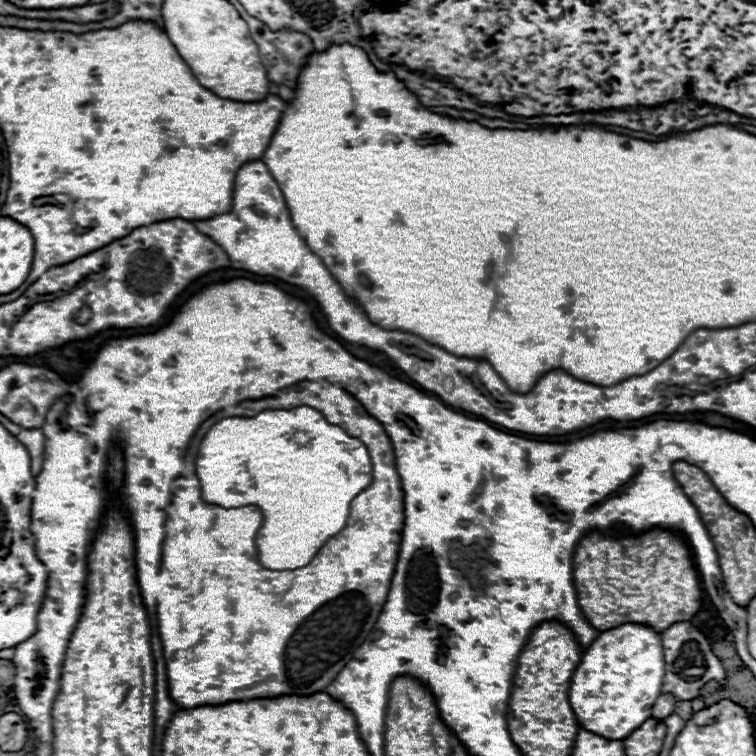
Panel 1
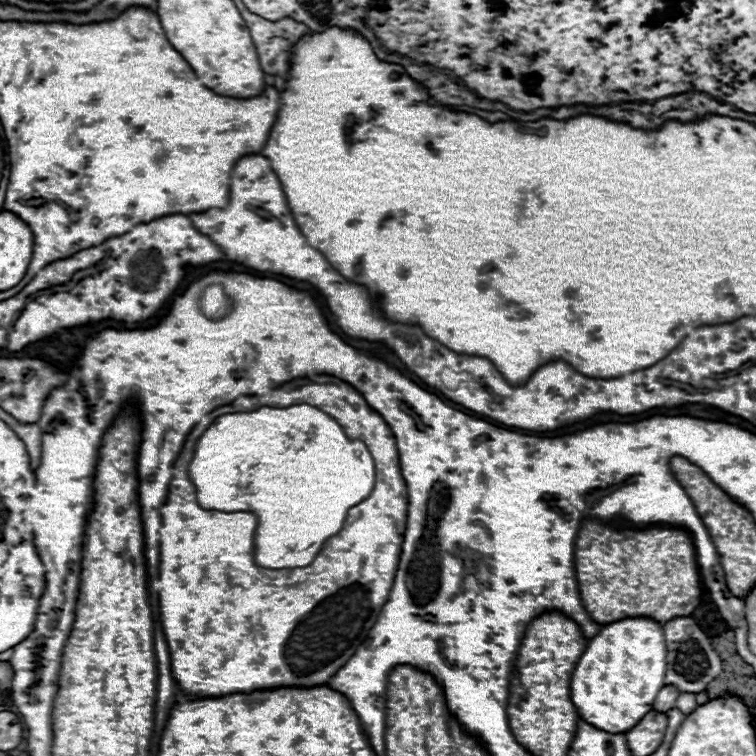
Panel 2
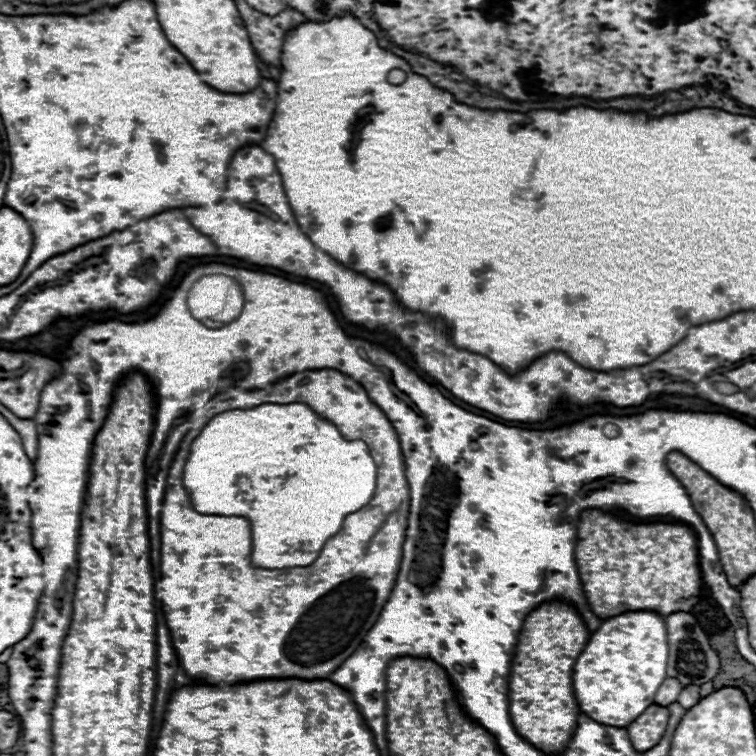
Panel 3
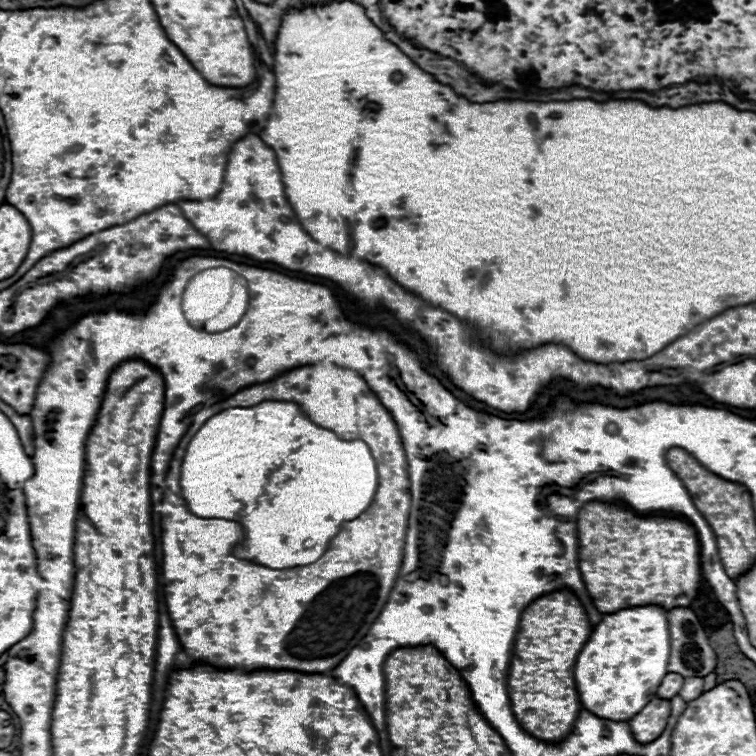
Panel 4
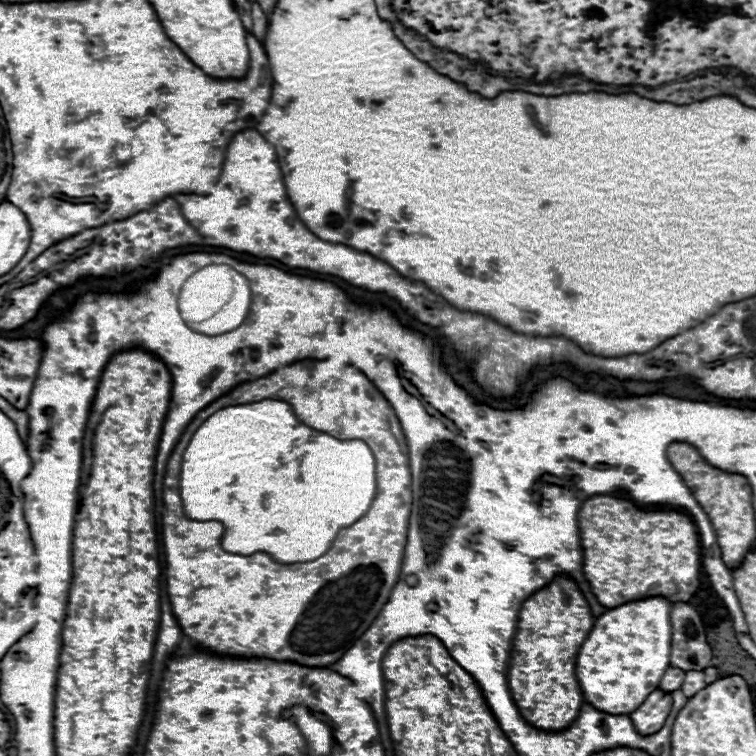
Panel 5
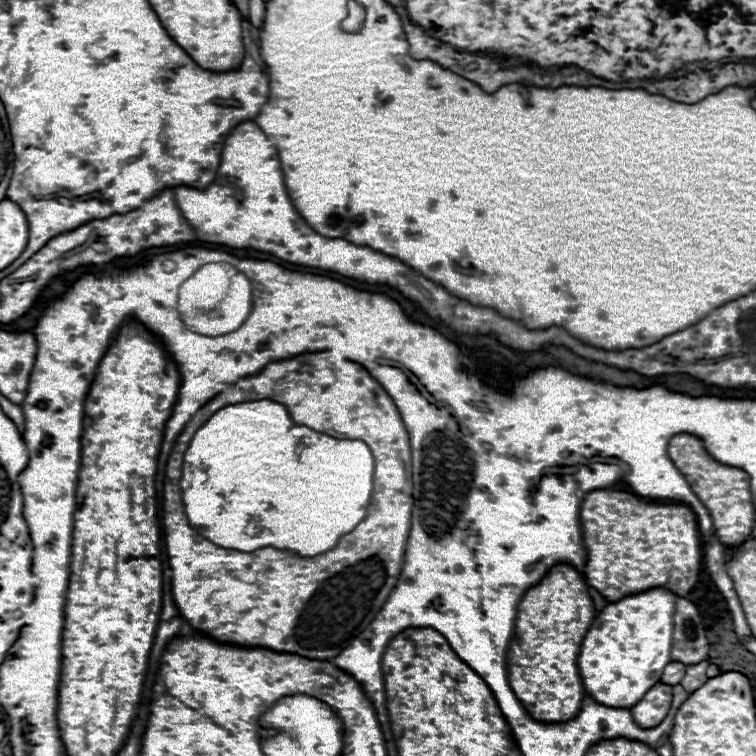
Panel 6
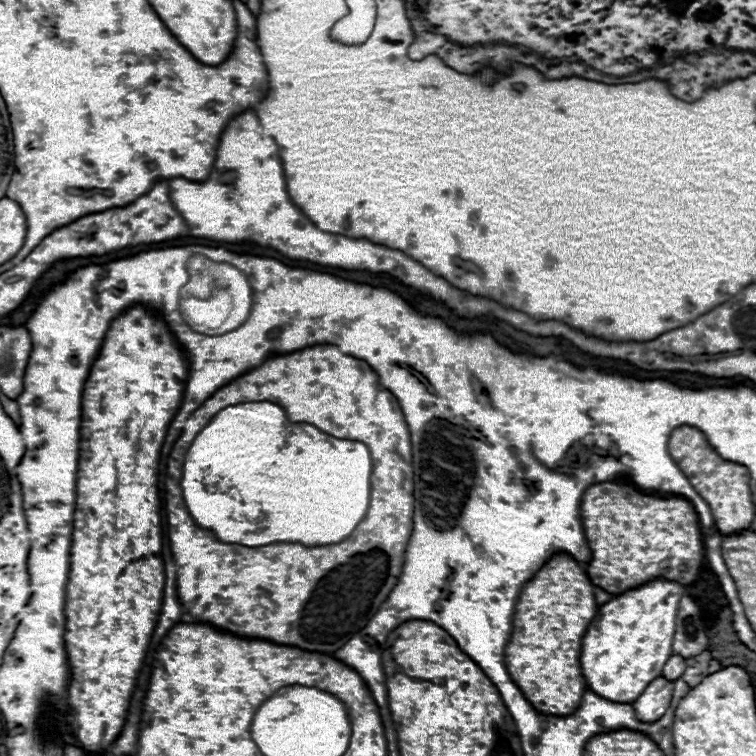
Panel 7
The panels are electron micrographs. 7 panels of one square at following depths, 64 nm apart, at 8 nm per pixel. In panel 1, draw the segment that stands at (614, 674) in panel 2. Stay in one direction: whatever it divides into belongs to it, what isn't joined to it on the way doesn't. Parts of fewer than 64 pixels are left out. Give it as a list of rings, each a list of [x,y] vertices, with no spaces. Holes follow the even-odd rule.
[[[622,624],[598,634],[598,638],[584,650],[580,664],[576,666],[568,690],[568,700],[576,712],[576,720],[590,732],[610,740],[622,740],[632,734],[652,714],[652,706],[660,696],[664,678],[664,648],[660,644],[660,632],[646,624]]]

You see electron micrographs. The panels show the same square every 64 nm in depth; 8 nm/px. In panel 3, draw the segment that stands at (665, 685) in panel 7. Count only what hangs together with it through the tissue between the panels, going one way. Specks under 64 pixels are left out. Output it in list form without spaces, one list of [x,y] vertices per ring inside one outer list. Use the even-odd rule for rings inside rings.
[[[652,704],[652,708],[648,708],[648,712],[644,712],[644,716],[636,720],[636,724],[628,726],[630,742],[634,744],[634,748],[644,752],[656,746],[664,736],[666,722],[668,722],[668,708],[660,708],[658,704]]]

